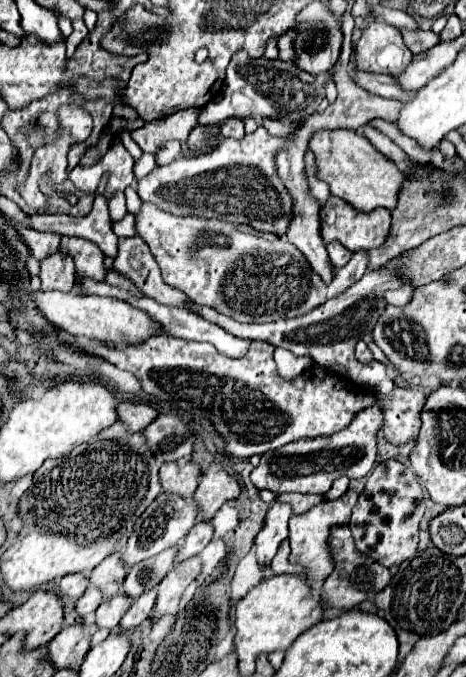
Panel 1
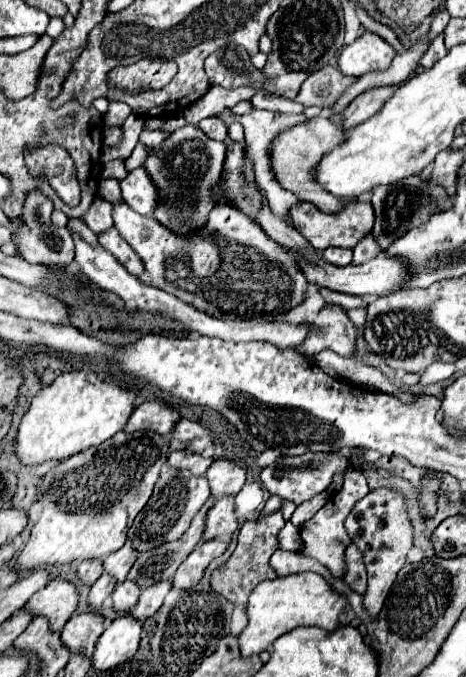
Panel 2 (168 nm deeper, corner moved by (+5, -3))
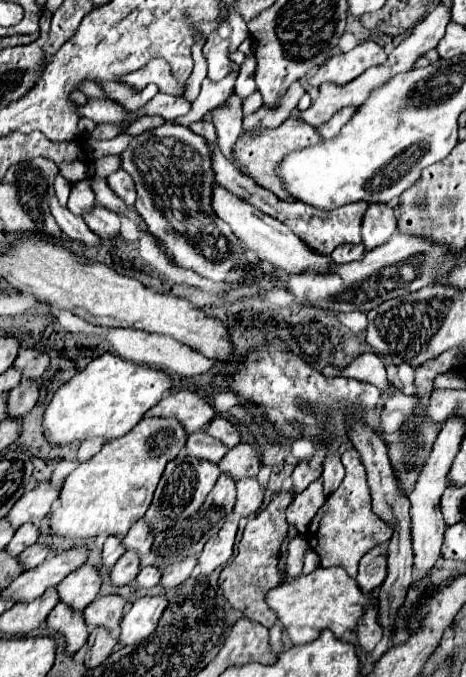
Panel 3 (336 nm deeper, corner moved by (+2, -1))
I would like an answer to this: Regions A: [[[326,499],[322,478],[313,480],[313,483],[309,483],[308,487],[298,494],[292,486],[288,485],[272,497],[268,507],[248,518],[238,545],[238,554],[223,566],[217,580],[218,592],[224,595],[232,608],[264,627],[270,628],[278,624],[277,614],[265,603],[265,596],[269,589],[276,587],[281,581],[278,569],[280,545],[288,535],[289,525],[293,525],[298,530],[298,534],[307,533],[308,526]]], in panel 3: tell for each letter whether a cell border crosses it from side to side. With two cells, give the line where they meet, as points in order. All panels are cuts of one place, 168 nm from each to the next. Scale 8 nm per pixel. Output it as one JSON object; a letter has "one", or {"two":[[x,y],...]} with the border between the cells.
{"A":{"two":[[296,493],[284,512],[285,520],[289,524]]}}

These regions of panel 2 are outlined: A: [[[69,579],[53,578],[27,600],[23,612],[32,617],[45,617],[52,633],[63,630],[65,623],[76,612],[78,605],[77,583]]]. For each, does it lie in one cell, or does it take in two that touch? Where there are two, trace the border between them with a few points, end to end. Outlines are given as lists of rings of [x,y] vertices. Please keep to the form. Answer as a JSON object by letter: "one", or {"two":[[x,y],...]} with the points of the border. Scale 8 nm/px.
{"A":"one"}

